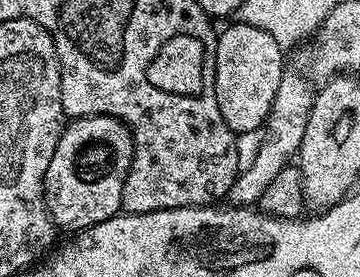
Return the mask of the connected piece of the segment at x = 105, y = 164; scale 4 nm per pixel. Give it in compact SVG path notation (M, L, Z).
M109 115L72 119L60 135L58 149L54 149L54 157L50 157L44 178L44 204L48 206L53 224L57 228L65 227L68 233L75 233L114 217L121 210L122 185L131 164L132 132L120 120Z

